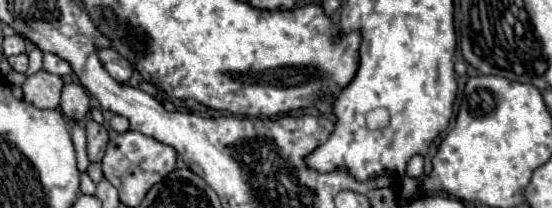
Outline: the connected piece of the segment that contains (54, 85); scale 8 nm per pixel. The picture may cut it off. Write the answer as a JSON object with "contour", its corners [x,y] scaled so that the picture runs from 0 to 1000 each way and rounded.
{"contour":[[[69,341],[65,361],[54,361],[47,399],[40,409],[43,476],[72,524],[101,524],[109,495],[109,438],[112,438],[112,370],[94,361],[87,341]]]}

